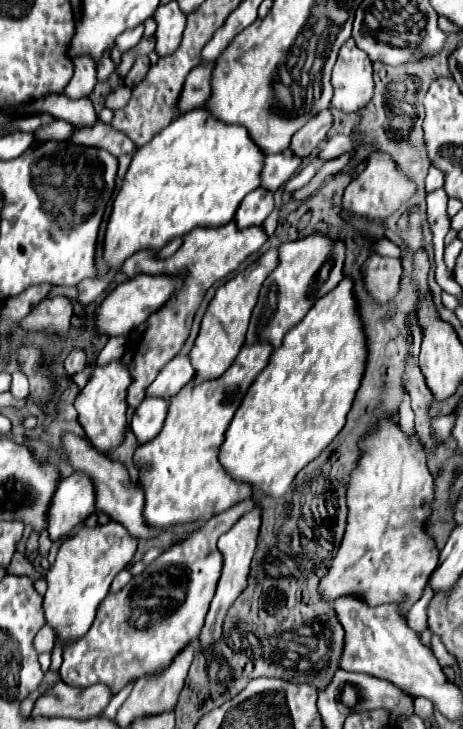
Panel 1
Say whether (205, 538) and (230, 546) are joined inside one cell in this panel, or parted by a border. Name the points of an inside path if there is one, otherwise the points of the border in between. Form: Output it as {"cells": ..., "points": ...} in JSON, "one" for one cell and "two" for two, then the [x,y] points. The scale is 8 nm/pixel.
{"cells":"two","points":[[205,622],[224,566],[223,555],[217,546],[218,539],[221,534],[229,531],[246,513],[253,511],[256,505]]}

